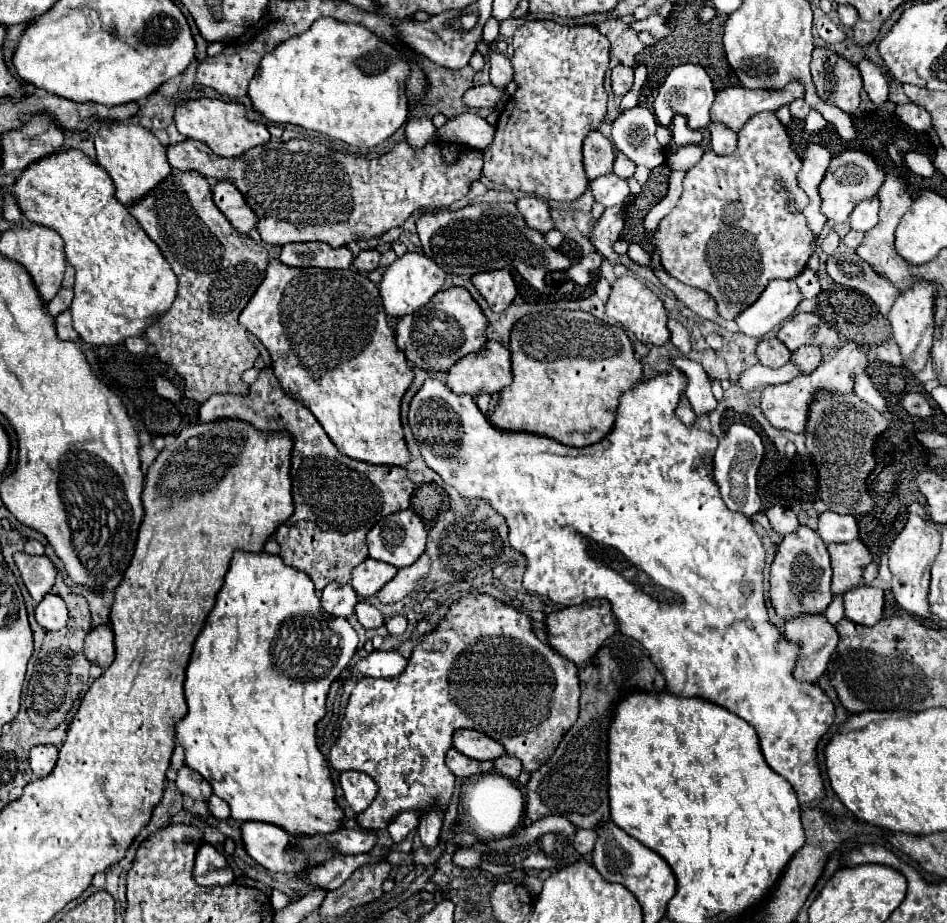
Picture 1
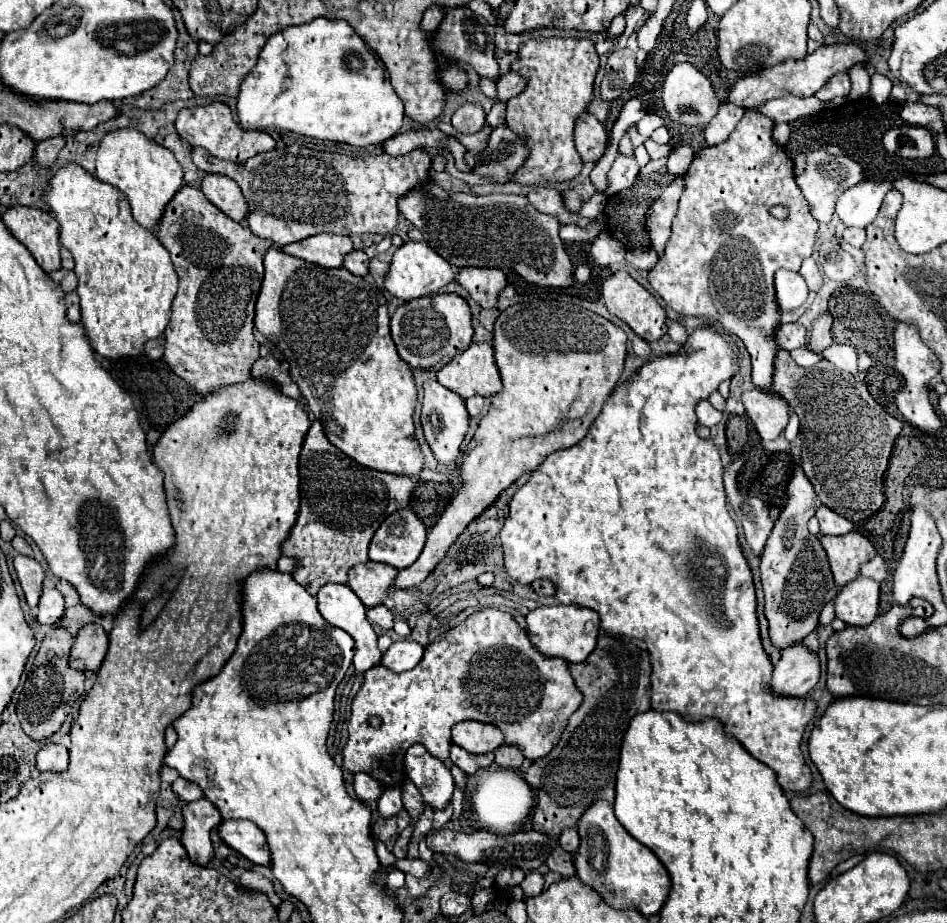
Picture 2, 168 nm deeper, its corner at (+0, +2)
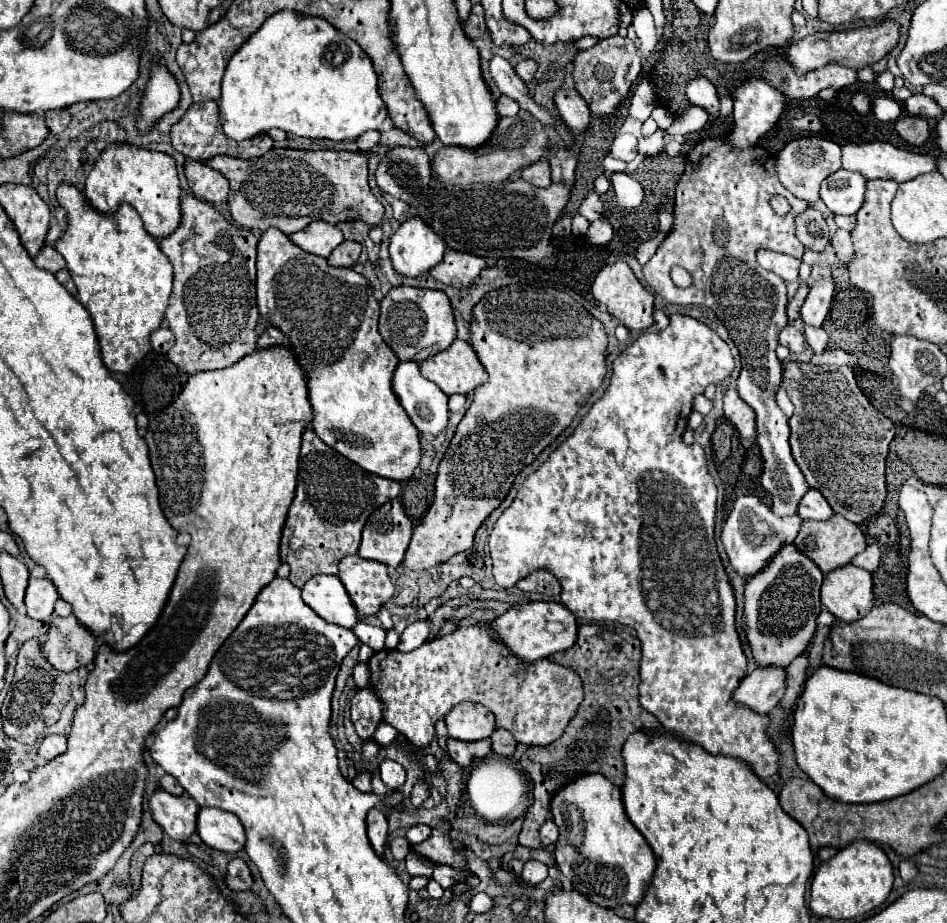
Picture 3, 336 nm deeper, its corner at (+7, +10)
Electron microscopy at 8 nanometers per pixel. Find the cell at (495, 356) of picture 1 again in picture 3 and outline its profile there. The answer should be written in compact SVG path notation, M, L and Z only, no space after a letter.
M455 340L447 350L429 356L419 364L419 372L447 396L469 394L487 380L487 370L477 360L471 344L463 340Z

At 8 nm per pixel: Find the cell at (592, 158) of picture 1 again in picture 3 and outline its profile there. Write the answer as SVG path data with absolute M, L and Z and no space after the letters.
M559 88L555 90L555 106L557 112L561 114L563 122L575 132L575 134L583 134L591 122L591 112L589 106L585 104L585 100L581 98L581 94L577 94L577 90L567 90L567 88Z

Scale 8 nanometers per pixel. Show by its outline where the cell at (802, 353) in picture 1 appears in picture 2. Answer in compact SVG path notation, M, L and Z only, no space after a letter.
M824 314L816 320L812 332L810 332L810 342L808 342L808 350L822 354L830 344L832 344L832 334L830 334L830 326L832 326L832 316Z

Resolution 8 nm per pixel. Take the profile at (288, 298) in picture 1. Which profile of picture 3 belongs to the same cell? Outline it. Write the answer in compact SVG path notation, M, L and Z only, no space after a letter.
M265 230L257 252L257 306L263 318L289 336L289 344L309 378L309 402L315 414L311 424L317 436L363 470L407 482L421 458L419 432L391 390L393 370L399 360L377 332L379 302L373 298L369 282L351 268L331 268L325 258L293 246L279 230Z

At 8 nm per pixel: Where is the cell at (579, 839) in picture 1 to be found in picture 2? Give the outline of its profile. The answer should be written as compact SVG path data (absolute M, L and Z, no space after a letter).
M574 828L564 830L558 840L560 840L560 846L562 846L566 852L570 852L570 854L574 854L574 852L580 848L580 834L578 834L578 830L574 830Z

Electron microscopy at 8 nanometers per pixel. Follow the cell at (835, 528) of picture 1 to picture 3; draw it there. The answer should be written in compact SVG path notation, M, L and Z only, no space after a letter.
M809 488L797 506L797 514L809 520L827 520L829 516L833 516L833 510L821 492L817 492L815 488Z

